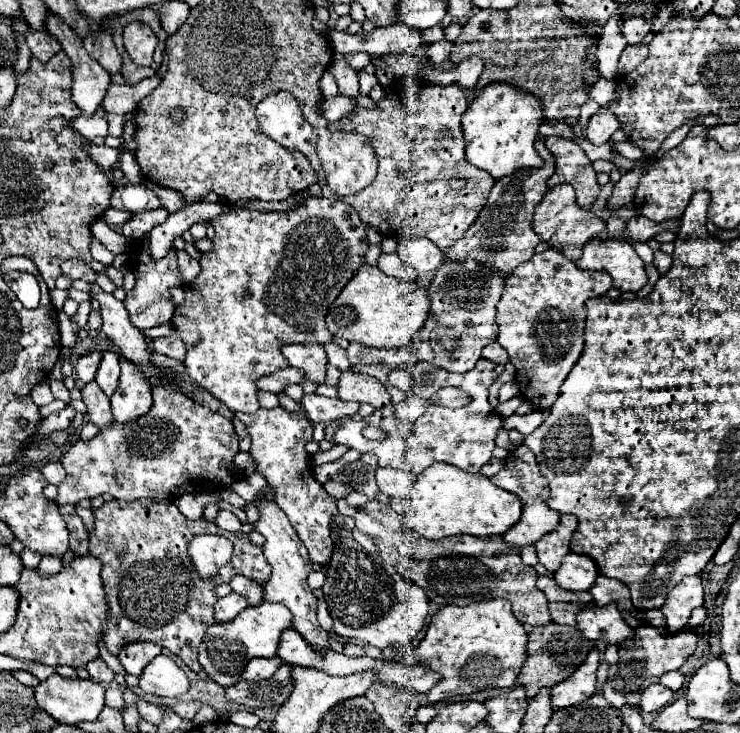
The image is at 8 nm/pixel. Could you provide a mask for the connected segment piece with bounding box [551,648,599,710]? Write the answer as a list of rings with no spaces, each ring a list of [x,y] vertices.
[[[593,648],[591,654],[587,656],[587,662],[583,662],[583,666],[579,666],[579,670],[571,674],[571,678],[551,688],[553,710],[581,704],[589,696],[597,694],[597,676],[595,676],[597,666],[599,666],[599,652]]]

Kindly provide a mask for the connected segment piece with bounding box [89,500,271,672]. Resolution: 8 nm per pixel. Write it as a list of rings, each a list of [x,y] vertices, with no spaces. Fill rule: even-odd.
[[[105,502],[95,510],[95,530],[89,538],[89,554],[103,564],[101,576],[107,594],[107,628],[105,646],[117,656],[119,650],[133,642],[153,642],[171,650],[193,672],[201,670],[197,660],[197,646],[205,636],[205,630],[215,624],[213,606],[217,602],[215,586],[229,582],[233,576],[243,574],[247,578],[265,584],[271,566],[263,556],[261,546],[255,546],[247,534],[221,530],[207,520],[191,522],[183,518],[173,502]],[[195,534],[223,534],[233,542],[233,558],[217,578],[211,582],[199,580],[187,562],[187,542]]]

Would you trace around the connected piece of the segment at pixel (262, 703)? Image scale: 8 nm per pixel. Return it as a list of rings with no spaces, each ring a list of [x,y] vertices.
[[[283,664],[271,678],[263,682],[241,680],[235,686],[225,688],[227,700],[245,708],[279,708],[291,692],[291,666]]]

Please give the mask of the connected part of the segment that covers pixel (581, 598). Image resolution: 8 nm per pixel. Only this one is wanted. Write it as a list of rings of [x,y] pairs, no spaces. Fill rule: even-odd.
[[[547,576],[537,578],[537,588],[543,590],[543,594],[549,602],[581,602],[581,604],[593,602],[589,592],[567,592],[563,588],[559,588],[553,578],[547,578]]]

